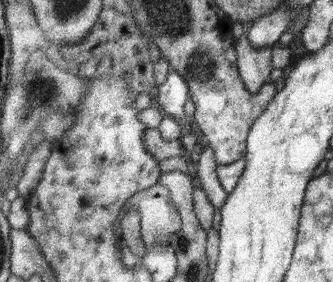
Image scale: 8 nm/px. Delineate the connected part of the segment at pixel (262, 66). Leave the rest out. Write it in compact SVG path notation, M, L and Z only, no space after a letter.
M242 35L236 44L236 54L240 75L249 92L257 94L269 82L269 74L273 72L272 48L253 48L249 37Z

